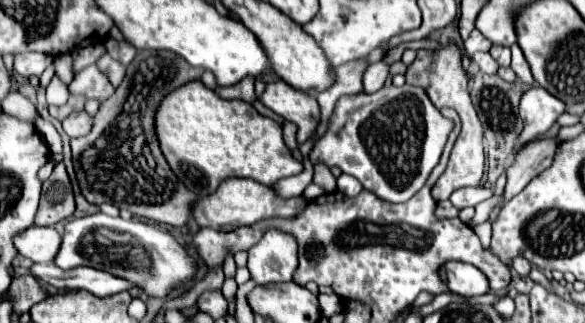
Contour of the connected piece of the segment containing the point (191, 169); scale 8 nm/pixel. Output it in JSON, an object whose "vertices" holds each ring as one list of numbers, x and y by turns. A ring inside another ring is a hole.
{"vertices":[[200,81,186,83,182,87,178,87,176,91,172,91,170,95,166,95,166,99,162,101,162,105,156,111,156,133,158,133,160,147,162,147,162,153,168,161,168,165,172,167,176,177,198,197,212,195,218,189,218,185,230,177,248,177,262,185,272,187,280,179,298,175,304,169,302,163,298,159,294,159,292,151,284,145,282,127,276,121,262,117,246,101,220,99,212,89,204,87]]}

